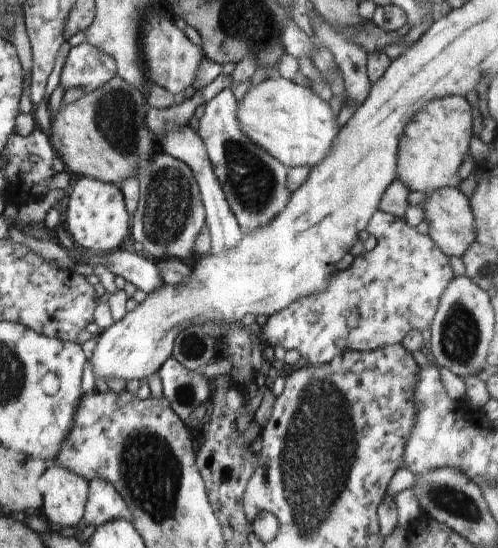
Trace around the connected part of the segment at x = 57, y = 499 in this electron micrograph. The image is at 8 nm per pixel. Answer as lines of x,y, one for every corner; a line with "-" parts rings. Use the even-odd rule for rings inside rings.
50,464
41,478
37,480
37,488
39,488
41,497
43,498
43,504
39,514
44,514
46,517
45,520
56,529
76,527
81,522
83,514
85,514
89,481
81,478
75,472
63,468
63,466

